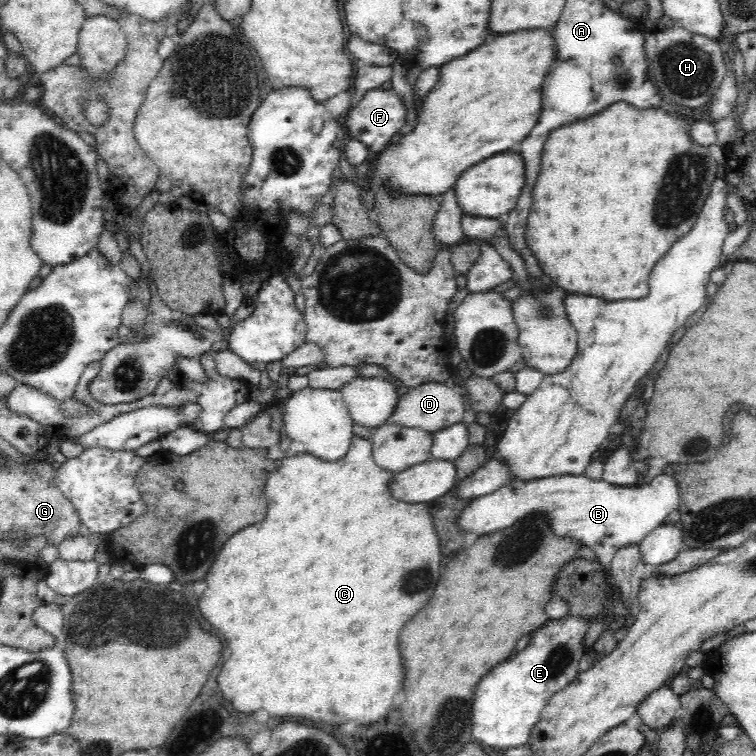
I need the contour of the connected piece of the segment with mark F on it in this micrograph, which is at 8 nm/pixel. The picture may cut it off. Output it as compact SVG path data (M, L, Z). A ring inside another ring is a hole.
M379 88L364 92L363 100L354 109L347 113L346 130L350 132L352 139L366 144L370 152L378 152L405 124L409 109L405 106L402 98L392 89L382 90Z

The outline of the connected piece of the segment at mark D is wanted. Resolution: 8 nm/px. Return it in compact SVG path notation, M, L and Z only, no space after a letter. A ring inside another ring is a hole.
M432 381L408 389L408 392L398 400L398 406L391 413L387 422L406 427L418 427L423 431L436 433L453 424L462 422L465 411L462 392L456 388L456 385L454 386L451 382Z

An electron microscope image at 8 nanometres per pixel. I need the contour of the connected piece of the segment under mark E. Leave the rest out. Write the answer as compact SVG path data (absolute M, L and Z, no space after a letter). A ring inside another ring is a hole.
M564 615L558 619L547 618L540 627L536 627L528 637L526 648L516 654L512 660L496 664L478 684L472 696L472 720L471 736L475 742L482 746L494 746L508 750L510 747L521 747L529 740L529 732L532 731L538 719L540 719L542 709L549 702L555 692L561 691L576 678L578 664L581 658L591 649L584 645L586 634L590 623L586 619L576 619L574 615Z

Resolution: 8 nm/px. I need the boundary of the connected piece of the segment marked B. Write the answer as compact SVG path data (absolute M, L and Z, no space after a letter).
M664 472L651 480L649 484L636 484L634 486L616 486L605 480L593 480L585 474L572 476L551 476L544 479L514 480L490 494L475 498L460 514L458 527L468 532L476 532L480 536L510 528L510 524L517 523L522 518L534 515L543 516L547 522L552 522L556 535L576 539L594 551L606 568L611 568L612 560L622 548L638 546L656 528L666 524L666 518L676 512L679 506L679 490L674 478Z

